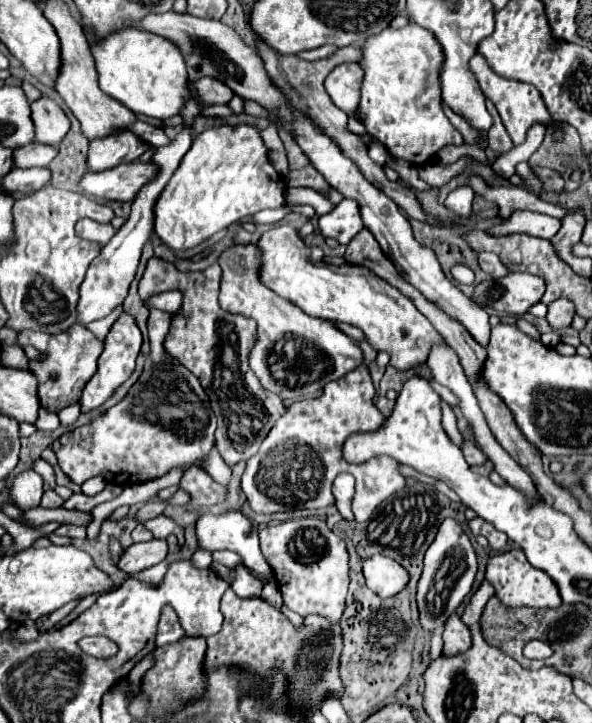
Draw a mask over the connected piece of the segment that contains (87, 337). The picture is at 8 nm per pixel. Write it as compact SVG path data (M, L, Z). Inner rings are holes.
M72 325L68 331L62 331L58 335L30 331L30 329L20 331L16 344L20 347L32 345L44 355L42 361L30 361L30 371L40 383L40 389L38 389L40 405L52 413L58 413L62 407L76 403L80 399L82 387L96 373L96 361L104 351L104 341L98 341L92 335L92 331L88 331L88 327L84 325Z

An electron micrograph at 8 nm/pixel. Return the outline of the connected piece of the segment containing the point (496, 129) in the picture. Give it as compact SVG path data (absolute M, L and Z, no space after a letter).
M486 100L486 107L493 118L493 125L488 132L489 147L499 155L507 153L514 147L496 107L490 100Z

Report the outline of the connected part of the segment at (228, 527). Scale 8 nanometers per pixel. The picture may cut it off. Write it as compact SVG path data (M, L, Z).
M204 513L196 523L196 535L202 549L230 549L242 555L244 563L268 577L270 565L260 551L259 536L242 513Z

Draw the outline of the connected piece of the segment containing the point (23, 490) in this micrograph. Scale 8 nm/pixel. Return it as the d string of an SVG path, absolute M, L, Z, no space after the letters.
M24 471L22 475L16 477L14 487L10 489L10 501L20 507L22 511L30 509L30 507L38 507L40 499L42 499L42 477L36 471Z

